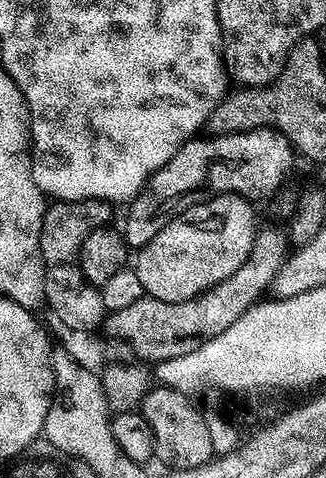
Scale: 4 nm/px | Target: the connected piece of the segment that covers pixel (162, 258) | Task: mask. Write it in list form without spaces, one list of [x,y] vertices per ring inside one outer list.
[[[216,193],[174,217],[174,221],[167,223],[145,247],[135,252],[134,269],[138,273],[138,281],[142,281],[145,296],[175,303],[190,301],[196,295],[209,291],[211,287],[230,277],[230,273],[237,271],[246,261],[256,240],[258,222],[256,223],[252,207],[253,204],[242,195]]]

